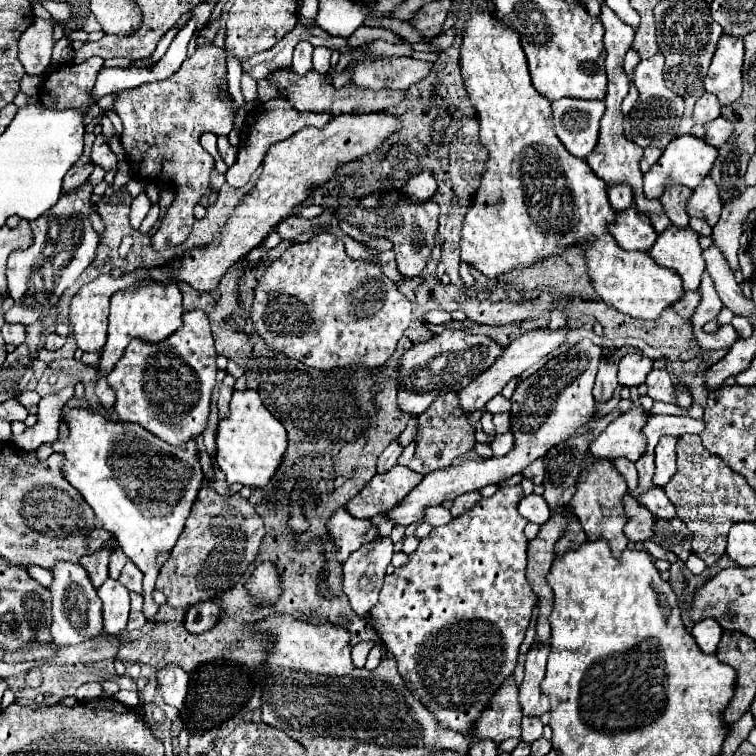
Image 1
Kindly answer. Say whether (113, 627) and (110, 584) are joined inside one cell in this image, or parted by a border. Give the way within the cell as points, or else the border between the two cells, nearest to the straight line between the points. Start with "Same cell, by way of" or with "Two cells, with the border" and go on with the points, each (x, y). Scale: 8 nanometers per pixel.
Same cell, by way of (108, 595)

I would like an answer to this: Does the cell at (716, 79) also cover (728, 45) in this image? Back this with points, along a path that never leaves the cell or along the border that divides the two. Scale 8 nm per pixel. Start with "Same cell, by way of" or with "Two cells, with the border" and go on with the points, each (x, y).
Same cell, by way of (719, 80)

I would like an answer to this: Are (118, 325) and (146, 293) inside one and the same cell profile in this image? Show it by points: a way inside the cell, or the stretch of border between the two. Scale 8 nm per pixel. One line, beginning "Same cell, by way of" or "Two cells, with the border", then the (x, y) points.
Same cell, by way of (121, 327)

